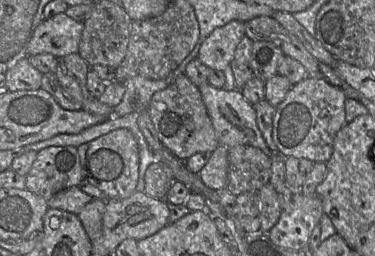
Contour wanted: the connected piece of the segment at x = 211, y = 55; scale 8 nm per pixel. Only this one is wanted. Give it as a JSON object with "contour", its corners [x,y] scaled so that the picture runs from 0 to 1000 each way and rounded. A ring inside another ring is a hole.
{"contour":[[[635,78],[576,109],[539,164],[525,230],[560,270],[595,277],[613,258],[651,141],[653,90]]]}

